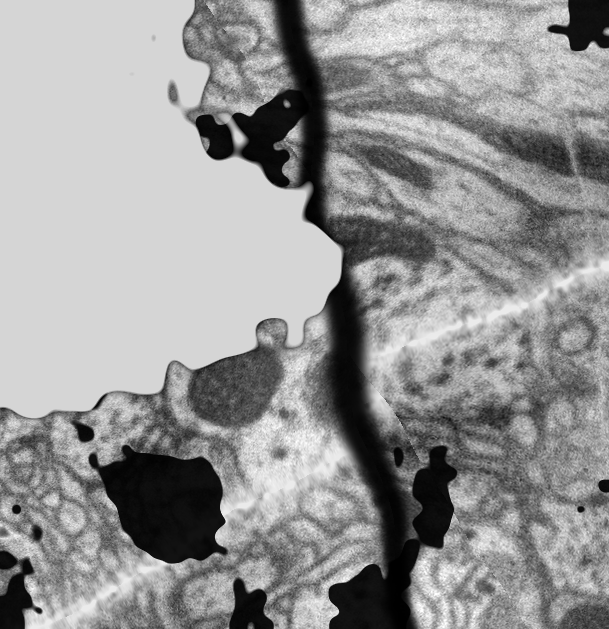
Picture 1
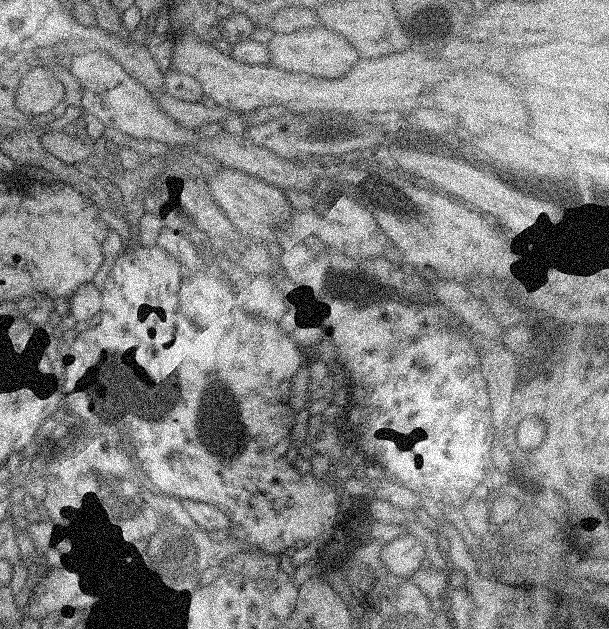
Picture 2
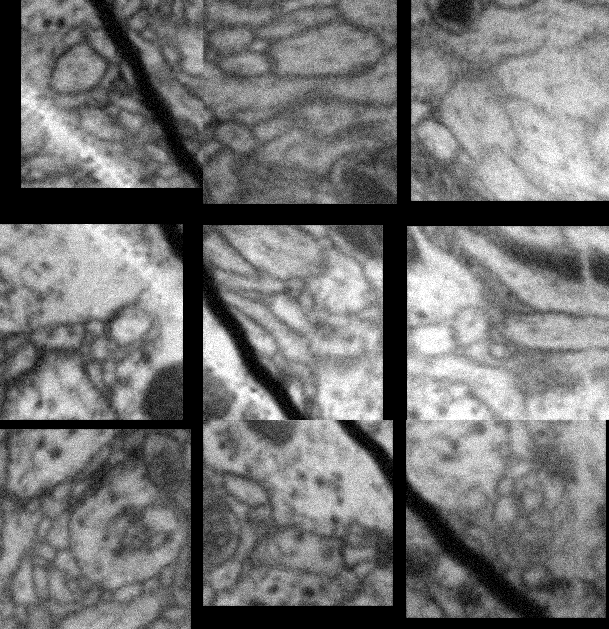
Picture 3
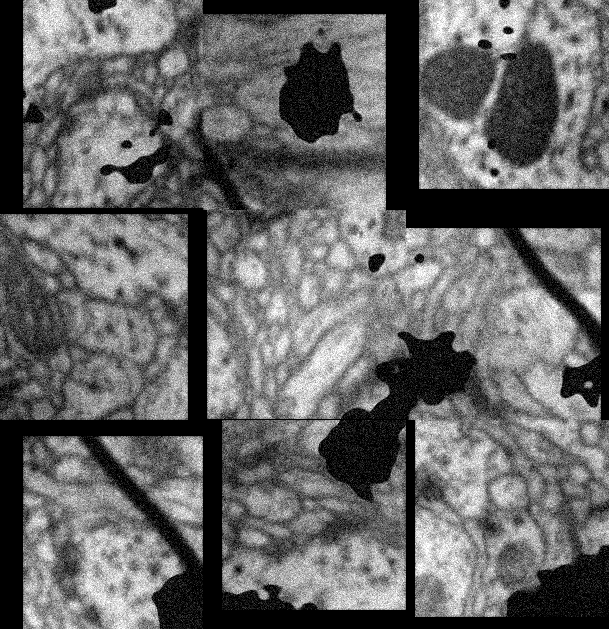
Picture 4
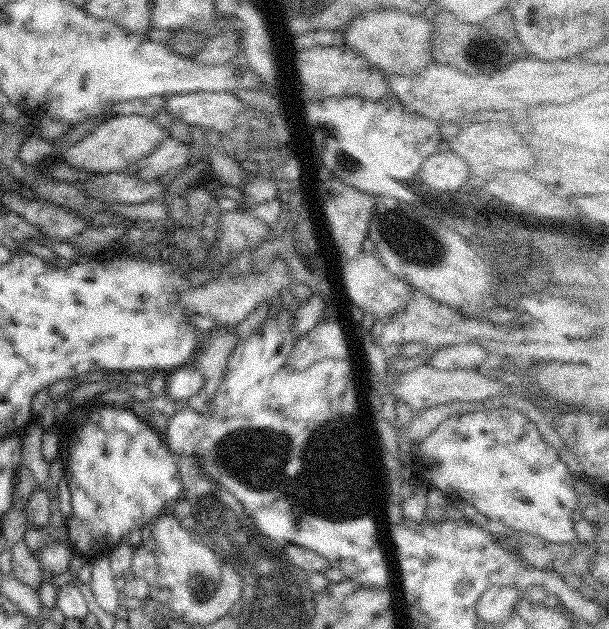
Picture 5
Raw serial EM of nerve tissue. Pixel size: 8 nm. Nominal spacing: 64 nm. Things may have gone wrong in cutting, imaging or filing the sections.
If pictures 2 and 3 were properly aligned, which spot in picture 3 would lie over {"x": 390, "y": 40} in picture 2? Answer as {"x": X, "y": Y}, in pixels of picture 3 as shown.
{"x": 425, "y": 26}

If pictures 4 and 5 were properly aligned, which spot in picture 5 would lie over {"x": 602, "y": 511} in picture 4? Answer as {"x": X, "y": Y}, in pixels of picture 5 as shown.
{"x": 604, "y": 610}

